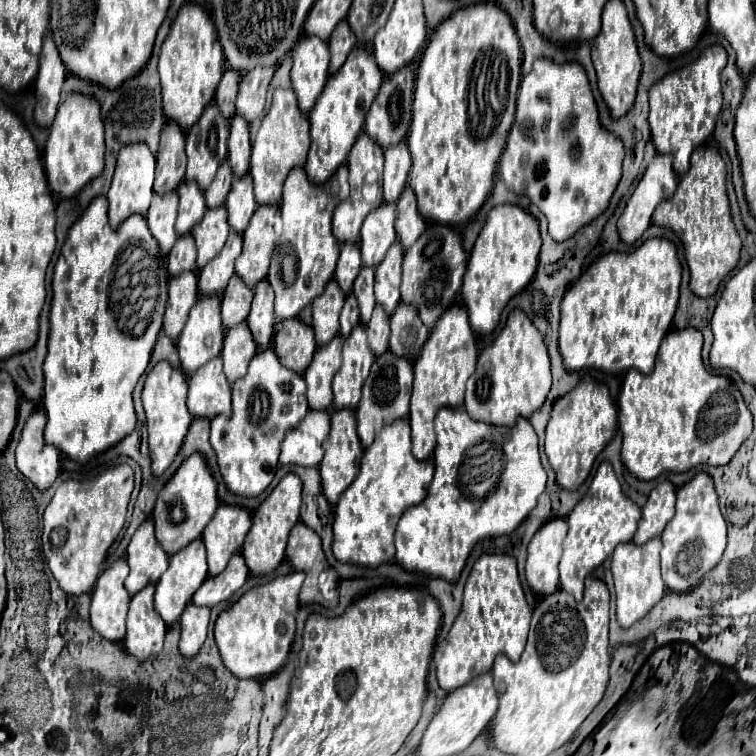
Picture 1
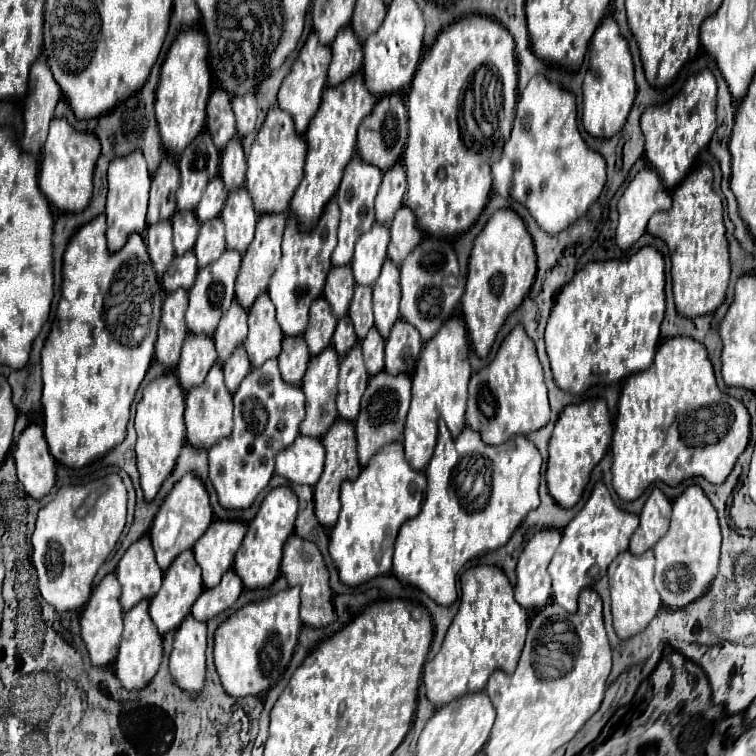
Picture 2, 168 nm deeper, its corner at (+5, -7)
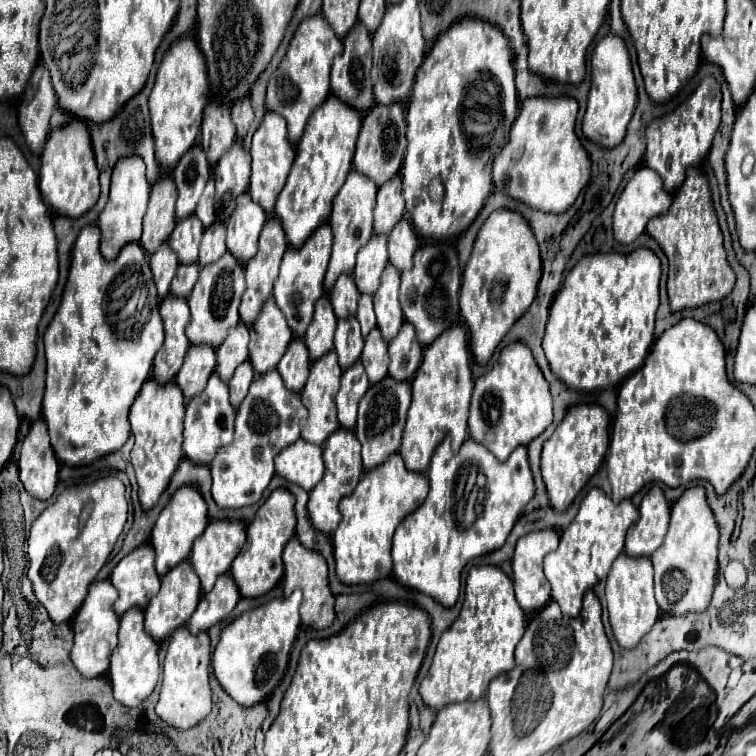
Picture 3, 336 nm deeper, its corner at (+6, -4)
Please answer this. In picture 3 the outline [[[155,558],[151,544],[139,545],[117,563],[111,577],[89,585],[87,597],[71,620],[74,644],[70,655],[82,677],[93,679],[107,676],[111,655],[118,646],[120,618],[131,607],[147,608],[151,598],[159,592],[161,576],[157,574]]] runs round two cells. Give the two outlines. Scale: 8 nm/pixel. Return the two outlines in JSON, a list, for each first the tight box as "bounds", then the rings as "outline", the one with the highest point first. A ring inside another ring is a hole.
[{"bounds":[108,544,161,618],"outline":[[[151,544],[139,545],[112,570],[108,579],[118,592],[113,609],[119,618],[131,607],[144,610],[151,598],[159,592],[161,576],[157,574],[155,558]]]},{"bounds":[71,579,120,679],"outline":[[[109,579],[95,581],[89,585],[87,597],[83,601],[78,613],[72,618],[74,644],[71,648],[71,659],[77,671],[86,679],[107,676],[110,658],[118,646],[118,632],[120,618],[113,609],[117,601],[118,592]]]}]

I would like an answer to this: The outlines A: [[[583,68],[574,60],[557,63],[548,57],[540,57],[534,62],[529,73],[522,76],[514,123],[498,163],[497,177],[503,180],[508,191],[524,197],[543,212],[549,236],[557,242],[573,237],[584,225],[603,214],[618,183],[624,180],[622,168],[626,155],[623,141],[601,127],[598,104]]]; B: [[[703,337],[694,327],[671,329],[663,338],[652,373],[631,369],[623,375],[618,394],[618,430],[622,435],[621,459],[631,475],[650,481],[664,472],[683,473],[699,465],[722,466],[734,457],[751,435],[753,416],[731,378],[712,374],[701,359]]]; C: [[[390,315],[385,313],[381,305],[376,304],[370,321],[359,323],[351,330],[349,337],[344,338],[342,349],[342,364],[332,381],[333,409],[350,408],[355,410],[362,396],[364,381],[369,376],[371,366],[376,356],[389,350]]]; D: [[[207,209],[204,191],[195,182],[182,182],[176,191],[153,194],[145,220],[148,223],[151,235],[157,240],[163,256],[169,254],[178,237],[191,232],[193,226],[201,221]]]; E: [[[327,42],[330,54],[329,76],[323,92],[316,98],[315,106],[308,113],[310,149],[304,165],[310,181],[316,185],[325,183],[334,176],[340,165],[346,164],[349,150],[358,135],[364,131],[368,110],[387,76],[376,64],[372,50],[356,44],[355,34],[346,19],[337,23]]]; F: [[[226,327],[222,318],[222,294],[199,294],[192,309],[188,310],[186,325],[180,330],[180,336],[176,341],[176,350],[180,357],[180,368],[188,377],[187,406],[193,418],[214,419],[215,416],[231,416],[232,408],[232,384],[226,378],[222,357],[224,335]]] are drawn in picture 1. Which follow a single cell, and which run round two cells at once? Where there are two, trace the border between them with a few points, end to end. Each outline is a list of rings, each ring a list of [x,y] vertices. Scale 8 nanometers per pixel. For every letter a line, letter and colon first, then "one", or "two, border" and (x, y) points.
A: one
B: one
C: two, border (365, 324), (364, 329), (368, 345), (375, 356)
D: two, border (176, 191), (177, 209), (174, 229), (179, 236)
E: two, border (357, 45), (350, 51), (338, 69), (329, 75)
F: two, border (219, 356), (214, 356), (199, 366), (188, 377)

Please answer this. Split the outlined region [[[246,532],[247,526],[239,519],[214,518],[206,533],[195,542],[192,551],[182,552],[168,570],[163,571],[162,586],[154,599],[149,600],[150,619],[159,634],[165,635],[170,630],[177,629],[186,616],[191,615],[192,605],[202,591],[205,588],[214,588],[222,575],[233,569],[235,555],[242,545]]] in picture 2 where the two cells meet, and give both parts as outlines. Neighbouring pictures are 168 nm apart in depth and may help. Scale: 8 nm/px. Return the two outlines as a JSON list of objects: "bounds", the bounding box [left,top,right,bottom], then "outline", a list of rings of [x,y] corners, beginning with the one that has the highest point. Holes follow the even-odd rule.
[{"bounds":[192,519,247,588],"outline":[[[215,519],[192,547],[200,566],[203,586],[214,588],[222,575],[233,569],[235,555],[244,540],[247,526],[239,519]]]},{"bounds":[149,551,205,635],"outline":[[[193,551],[182,552],[168,570],[163,571],[162,586],[158,594],[154,596],[154,599],[149,600],[150,619],[154,622],[159,634],[165,635],[170,630],[177,629],[179,624],[186,619],[186,616],[191,615],[192,605],[194,605],[194,602],[204,590],[205,586],[203,586],[201,569],[195,560]]]}]

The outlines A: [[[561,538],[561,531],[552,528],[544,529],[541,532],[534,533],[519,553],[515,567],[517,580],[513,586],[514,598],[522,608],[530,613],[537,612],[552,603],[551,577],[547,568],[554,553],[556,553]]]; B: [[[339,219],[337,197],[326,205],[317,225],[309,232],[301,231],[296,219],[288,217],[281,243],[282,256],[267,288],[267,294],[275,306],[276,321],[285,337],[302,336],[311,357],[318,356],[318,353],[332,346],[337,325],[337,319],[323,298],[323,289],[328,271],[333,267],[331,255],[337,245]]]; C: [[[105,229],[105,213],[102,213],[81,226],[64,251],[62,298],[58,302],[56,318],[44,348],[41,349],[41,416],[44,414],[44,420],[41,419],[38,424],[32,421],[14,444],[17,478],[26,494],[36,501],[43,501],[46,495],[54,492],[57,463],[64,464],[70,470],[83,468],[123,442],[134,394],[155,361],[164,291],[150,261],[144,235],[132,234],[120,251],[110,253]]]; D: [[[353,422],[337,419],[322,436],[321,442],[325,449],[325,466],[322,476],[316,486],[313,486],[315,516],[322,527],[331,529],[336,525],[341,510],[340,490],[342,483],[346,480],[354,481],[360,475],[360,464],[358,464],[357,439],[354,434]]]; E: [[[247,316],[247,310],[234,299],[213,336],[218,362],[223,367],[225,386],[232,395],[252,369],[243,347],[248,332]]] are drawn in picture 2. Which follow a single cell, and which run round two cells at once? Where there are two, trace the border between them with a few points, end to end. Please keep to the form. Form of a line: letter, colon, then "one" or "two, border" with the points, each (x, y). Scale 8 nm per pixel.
A: one
B: two, border (322, 297), (318, 297), (309, 307), (308, 322), (302, 335)
C: two, border (41, 421), (47, 448), (57, 462)
D: one
E: two, border (242, 347), (239, 346), (222, 364)

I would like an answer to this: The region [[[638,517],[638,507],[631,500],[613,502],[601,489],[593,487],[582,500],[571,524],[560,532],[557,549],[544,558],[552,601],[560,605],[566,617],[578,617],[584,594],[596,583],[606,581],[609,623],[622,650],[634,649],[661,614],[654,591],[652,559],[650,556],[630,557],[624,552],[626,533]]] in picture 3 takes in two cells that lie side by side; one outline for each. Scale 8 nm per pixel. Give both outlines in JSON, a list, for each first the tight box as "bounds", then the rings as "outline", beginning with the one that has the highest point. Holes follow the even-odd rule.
[{"bounds":[544,489,638,617],"outline":[[[601,489],[589,490],[571,524],[560,532],[557,549],[544,558],[545,578],[552,589],[552,601],[560,605],[566,617],[578,617],[584,594],[596,583],[606,580],[615,558],[624,552],[628,529],[638,517],[638,507],[631,500],[616,503]]]},{"bounds":[606,552,660,650],"outline":[[[622,552],[606,577],[606,599],[609,623],[622,650],[634,649],[660,617],[660,608],[655,597],[655,574],[650,556],[630,557]]]}]

